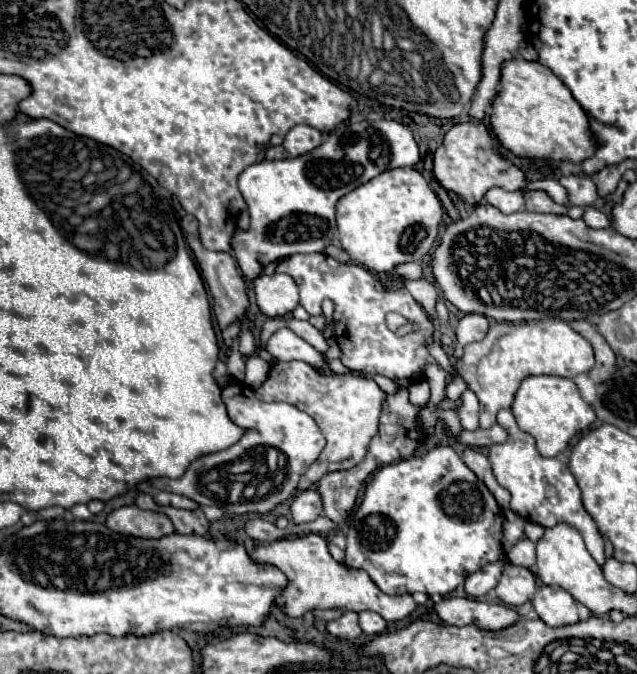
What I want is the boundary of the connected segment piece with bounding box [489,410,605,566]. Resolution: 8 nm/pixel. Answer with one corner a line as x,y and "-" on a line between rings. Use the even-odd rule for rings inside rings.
499,410
497,424
507,430
507,442
491,446
489,448
489,460
493,464
493,474
497,476
497,482
511,492
511,510
515,514
519,514
521,518
525,518
529,522
533,520
535,524
541,524
545,528
553,526
553,524
559,524
559,522
567,522
567,524
575,526
581,532
581,536
585,540
585,548
591,552
593,560
599,566
603,566
605,564
603,536
599,534
593,518
585,512
585,508
581,504
581,490
579,490
575,478
571,476
567,464
559,462
557,458
543,458
535,448
533,436
519,430
511,410
-
549,484
553,484
559,490
559,504
549,504
547,502
545,488

